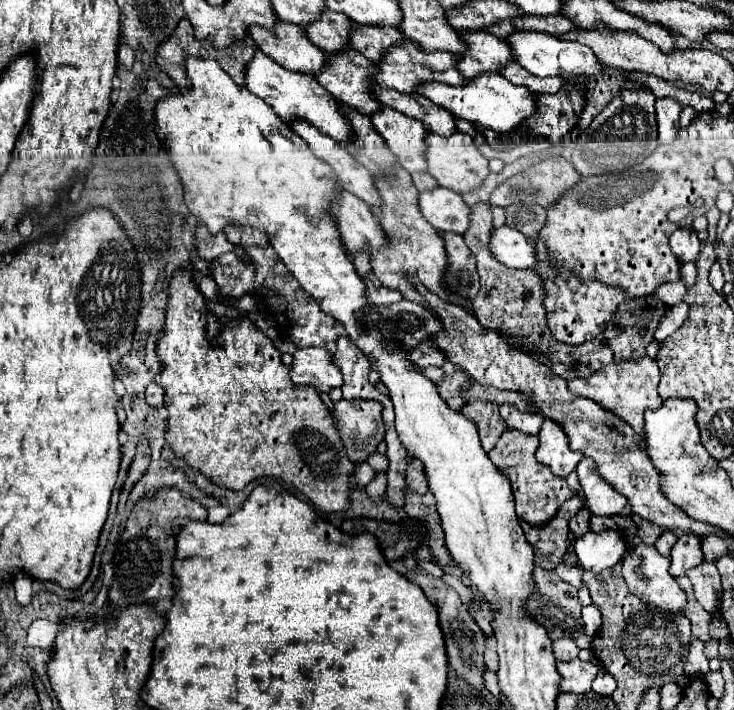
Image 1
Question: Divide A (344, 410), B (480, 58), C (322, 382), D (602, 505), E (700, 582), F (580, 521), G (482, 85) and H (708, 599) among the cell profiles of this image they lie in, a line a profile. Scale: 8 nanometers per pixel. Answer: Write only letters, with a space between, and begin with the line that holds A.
A
B
C
D
E H
F
G

